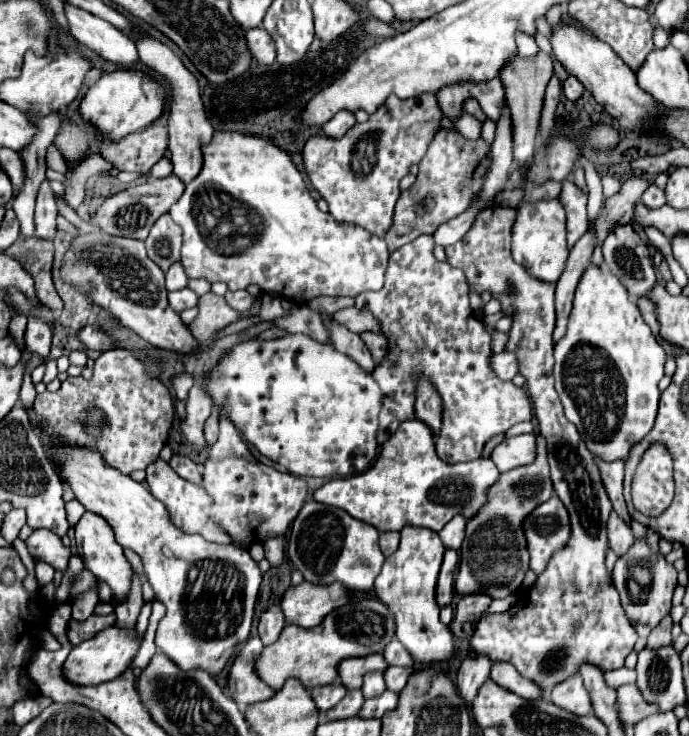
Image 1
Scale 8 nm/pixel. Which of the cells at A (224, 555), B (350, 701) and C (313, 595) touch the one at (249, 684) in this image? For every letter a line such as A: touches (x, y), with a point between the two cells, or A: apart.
A: touches (236, 654)
B: apart
C: apart

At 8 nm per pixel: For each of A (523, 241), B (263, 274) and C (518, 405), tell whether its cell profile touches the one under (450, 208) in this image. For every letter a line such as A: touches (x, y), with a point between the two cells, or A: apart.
A: apart
B: touches (386, 244)
C: touches (410, 242)

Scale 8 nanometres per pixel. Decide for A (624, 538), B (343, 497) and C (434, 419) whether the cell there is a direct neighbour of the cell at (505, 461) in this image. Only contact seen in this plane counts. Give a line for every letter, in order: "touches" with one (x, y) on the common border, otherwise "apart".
A: apart
B: touches (494, 464)
C: apart

